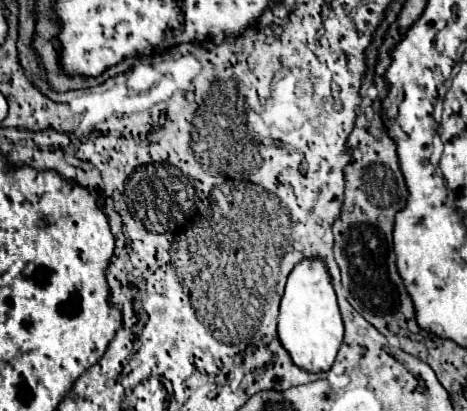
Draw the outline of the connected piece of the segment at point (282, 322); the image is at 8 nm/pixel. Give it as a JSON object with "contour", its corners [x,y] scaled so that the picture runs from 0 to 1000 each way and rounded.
{"contour":[[[685,630],[642,635],[617,674],[612,708],[600,737],[600,771],[595,771],[600,839],[617,854],[634,893],[660,908],[690,908],[711,893],[724,849],[732,839],[732,820],[737,820],[737,791],[698,645]]]}

